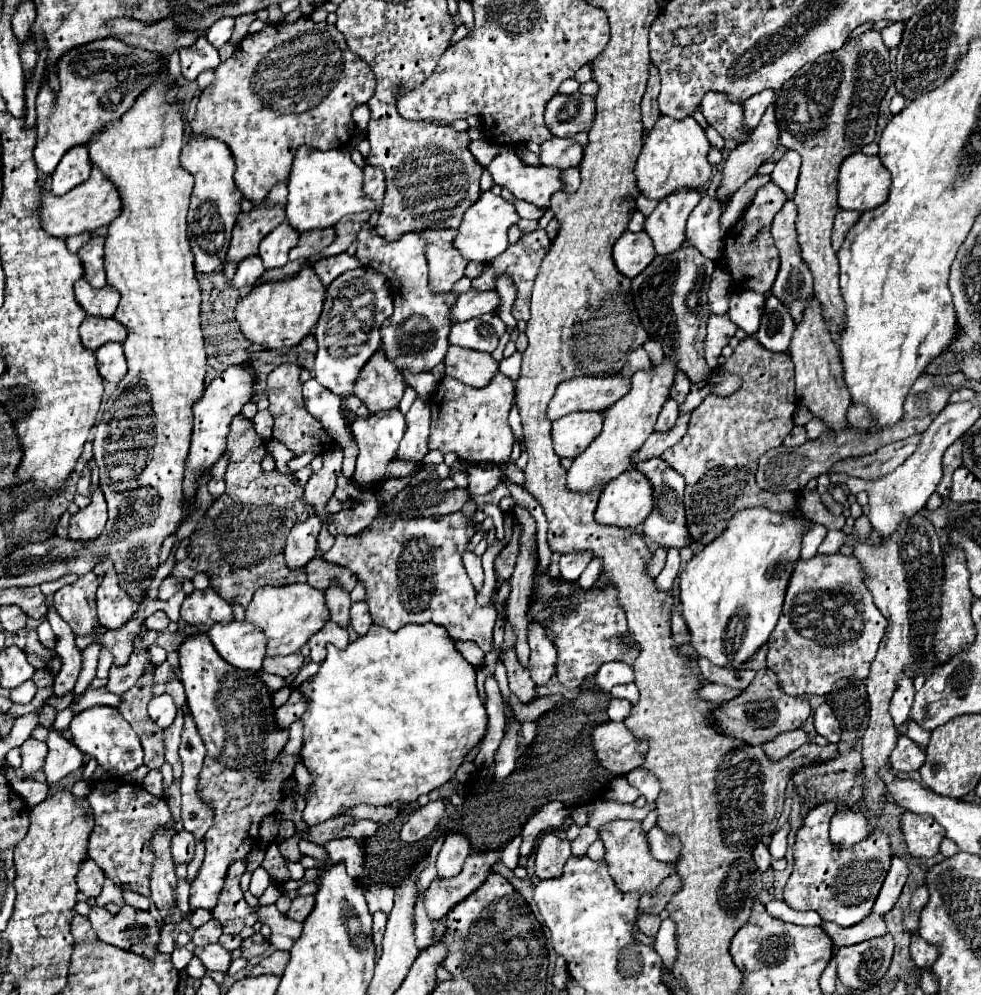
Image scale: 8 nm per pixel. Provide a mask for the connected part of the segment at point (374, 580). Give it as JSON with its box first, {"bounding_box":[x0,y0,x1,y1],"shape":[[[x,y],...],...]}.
{"bounding_box":[323,512,501,652],"shape":[[[461,512],[443,516],[443,518],[395,518],[395,520],[389,520],[387,516],[383,516],[383,518],[377,518],[367,530],[363,530],[363,532],[357,534],[357,536],[337,534],[333,548],[331,548],[329,552],[325,552],[323,558],[325,558],[327,562],[335,562],[335,564],[339,564],[339,566],[345,566],[345,568],[353,570],[353,574],[357,576],[357,580],[363,582],[363,586],[365,586],[365,602],[367,602],[369,614],[371,614],[371,618],[373,618],[373,622],[375,622],[377,626],[385,626],[385,628],[389,628],[389,630],[395,632],[395,630],[403,628],[405,624],[427,624],[427,622],[433,622],[433,624],[445,626],[447,632],[449,632],[449,636],[451,636],[453,640],[473,640],[473,642],[479,644],[479,648],[481,648],[483,652],[489,652],[491,646],[493,646],[493,624],[495,624],[495,620],[497,620],[495,601],[501,584],[496,584],[490,603],[485,604],[485,606],[479,606],[477,600],[475,600],[477,592],[475,592],[475,588],[473,588],[473,584],[471,584],[471,580],[469,580],[469,576],[467,576],[467,572],[465,572],[465,566],[463,566],[463,554],[467,552],[467,544],[469,544],[469,540],[471,540],[479,530],[481,530],[481,524],[473,524],[473,522],[471,522],[467,516],[463,516]]]}

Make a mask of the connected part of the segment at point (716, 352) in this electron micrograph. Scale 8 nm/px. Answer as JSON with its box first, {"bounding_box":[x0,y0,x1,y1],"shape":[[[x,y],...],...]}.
{"bounding_box":[705,314,737,370],"shape":[[[711,314],[709,324],[707,324],[707,338],[705,338],[705,358],[707,364],[715,370],[717,358],[721,356],[721,350],[729,344],[729,340],[735,336],[737,326],[731,322],[731,318],[727,318],[727,314],[715,316]]]}

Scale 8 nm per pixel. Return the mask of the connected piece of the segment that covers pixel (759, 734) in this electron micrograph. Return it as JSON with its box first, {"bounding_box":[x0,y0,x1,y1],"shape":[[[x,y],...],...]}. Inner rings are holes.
{"bounding_box":[713,668,811,746],"shape":[[[765,668],[757,672],[757,678],[739,698],[721,704],[721,708],[717,708],[713,716],[715,726],[719,726],[723,734],[735,736],[753,746],[763,746],[767,740],[773,740],[781,732],[801,728],[801,724],[809,718],[809,714],[811,714],[809,702],[803,698],[783,694],[777,674],[771,668]]]}

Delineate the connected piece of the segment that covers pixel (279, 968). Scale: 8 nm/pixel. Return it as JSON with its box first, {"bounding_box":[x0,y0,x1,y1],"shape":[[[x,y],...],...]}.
{"bounding_box":[251,952,289,976],"shape":[[[273,952],[269,958],[265,958],[261,964],[257,964],[251,970],[251,976],[259,976],[259,974],[275,974],[275,976],[283,976],[283,970],[289,962],[289,952]]]}

